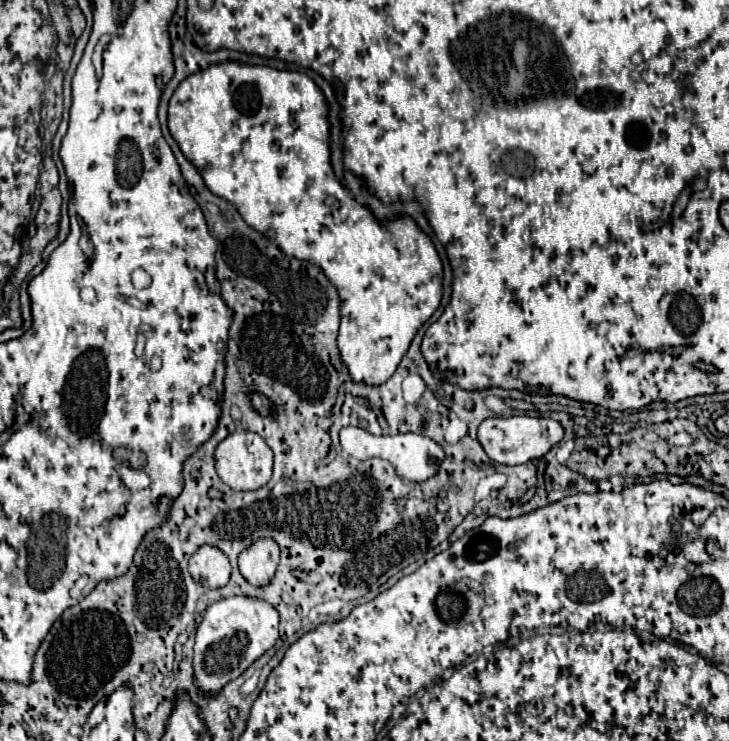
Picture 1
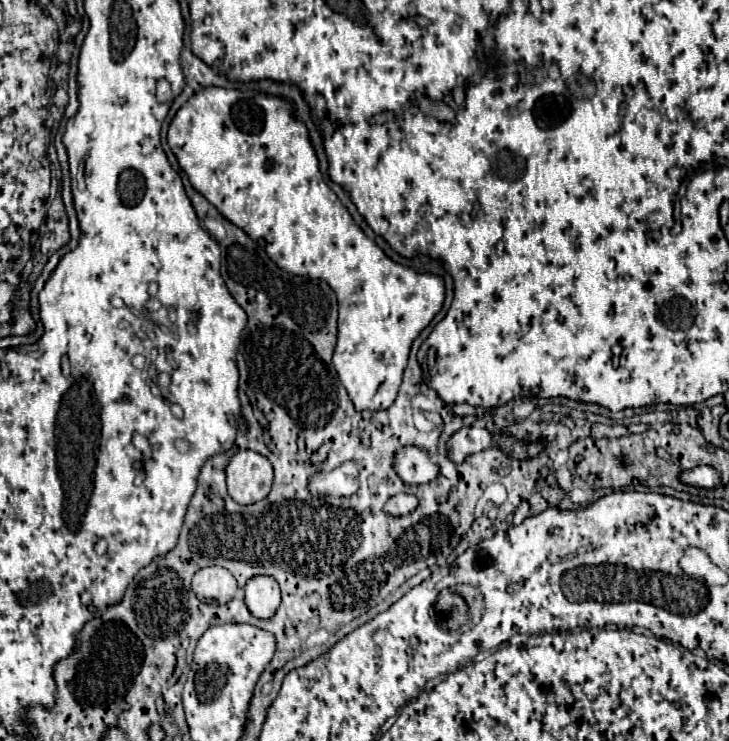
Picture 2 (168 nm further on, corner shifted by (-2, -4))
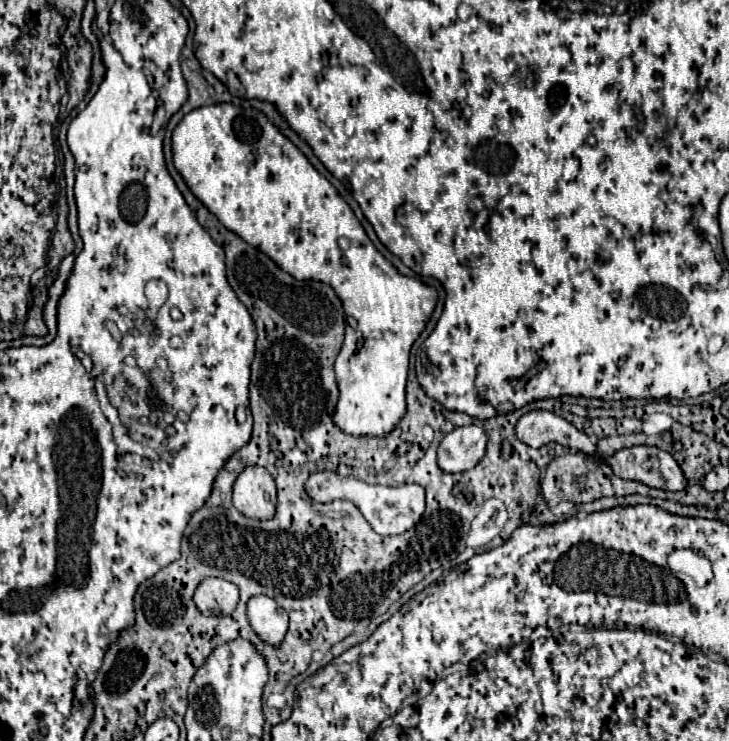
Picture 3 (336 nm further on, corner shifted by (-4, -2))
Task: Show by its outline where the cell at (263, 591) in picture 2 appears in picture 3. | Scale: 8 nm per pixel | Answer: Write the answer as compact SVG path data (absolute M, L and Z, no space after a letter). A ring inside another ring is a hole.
M256 595L248 599L248 621L262 641L280 643L288 629L288 615L276 599L268 595Z

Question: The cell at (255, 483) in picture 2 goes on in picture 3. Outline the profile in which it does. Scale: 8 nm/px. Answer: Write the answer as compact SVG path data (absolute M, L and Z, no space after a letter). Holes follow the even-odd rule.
M248 465L234 483L234 507L252 519L270 519L276 505L276 483L260 465Z

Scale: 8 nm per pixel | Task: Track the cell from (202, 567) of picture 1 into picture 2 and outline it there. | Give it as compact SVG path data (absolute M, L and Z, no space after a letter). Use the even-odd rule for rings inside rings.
M222 567L200 569L192 579L192 591L200 601L212 601L212 603L232 601L240 593L232 573Z

